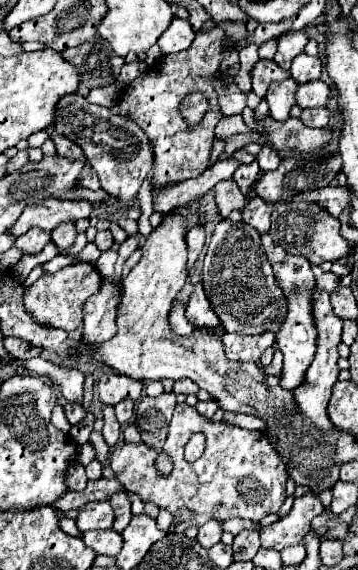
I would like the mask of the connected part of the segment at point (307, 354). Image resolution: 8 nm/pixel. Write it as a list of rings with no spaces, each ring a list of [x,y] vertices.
[[[263,234],[261,242],[263,242],[267,258],[273,266],[273,272],[275,272],[275,276],[283,288],[283,294],[287,298],[287,304],[289,304],[289,314],[287,314],[285,322],[281,324],[281,330],[277,332],[277,344],[285,358],[281,386],[287,390],[295,390],[295,386],[301,386],[301,382],[305,380],[305,372],[313,362],[313,354],[315,354],[315,346],[317,346],[317,330],[315,330],[313,316],[311,316],[311,294],[315,290],[315,278],[313,278],[311,264],[307,262],[307,258],[287,254],[279,244],[275,244],[271,240],[269,234]]]

